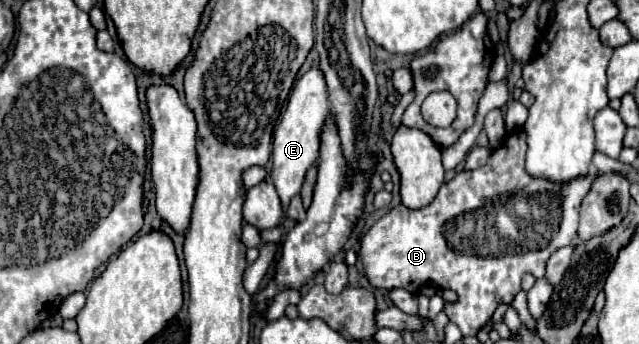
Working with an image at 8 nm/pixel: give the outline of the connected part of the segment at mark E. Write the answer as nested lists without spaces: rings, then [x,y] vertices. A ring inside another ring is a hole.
[[[319,59],[313,61],[311,69],[297,79],[291,97],[287,101],[285,113],[279,119],[273,133],[273,169],[271,179],[275,189],[283,201],[283,207],[289,205],[289,199],[301,191],[307,169],[319,161],[321,147],[321,131],[329,119],[329,99],[327,99],[327,83],[323,79],[323,71],[319,69]]]

